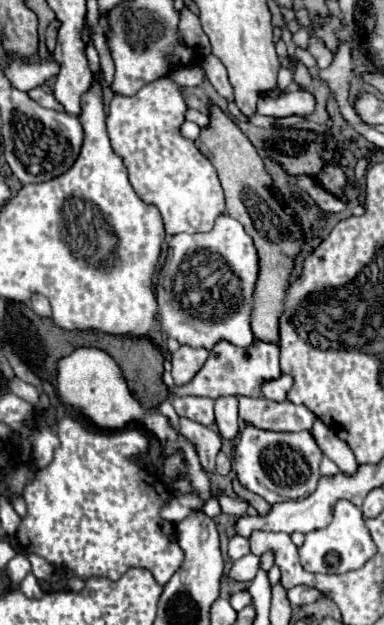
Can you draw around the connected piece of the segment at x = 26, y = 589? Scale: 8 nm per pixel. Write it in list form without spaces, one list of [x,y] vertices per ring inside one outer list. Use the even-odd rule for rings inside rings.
[[[27,574],[27,578],[19,584],[19,590],[21,590],[25,596],[29,596],[29,598],[41,598],[41,596],[43,596],[43,590],[39,588],[37,578],[35,578],[33,574]]]

